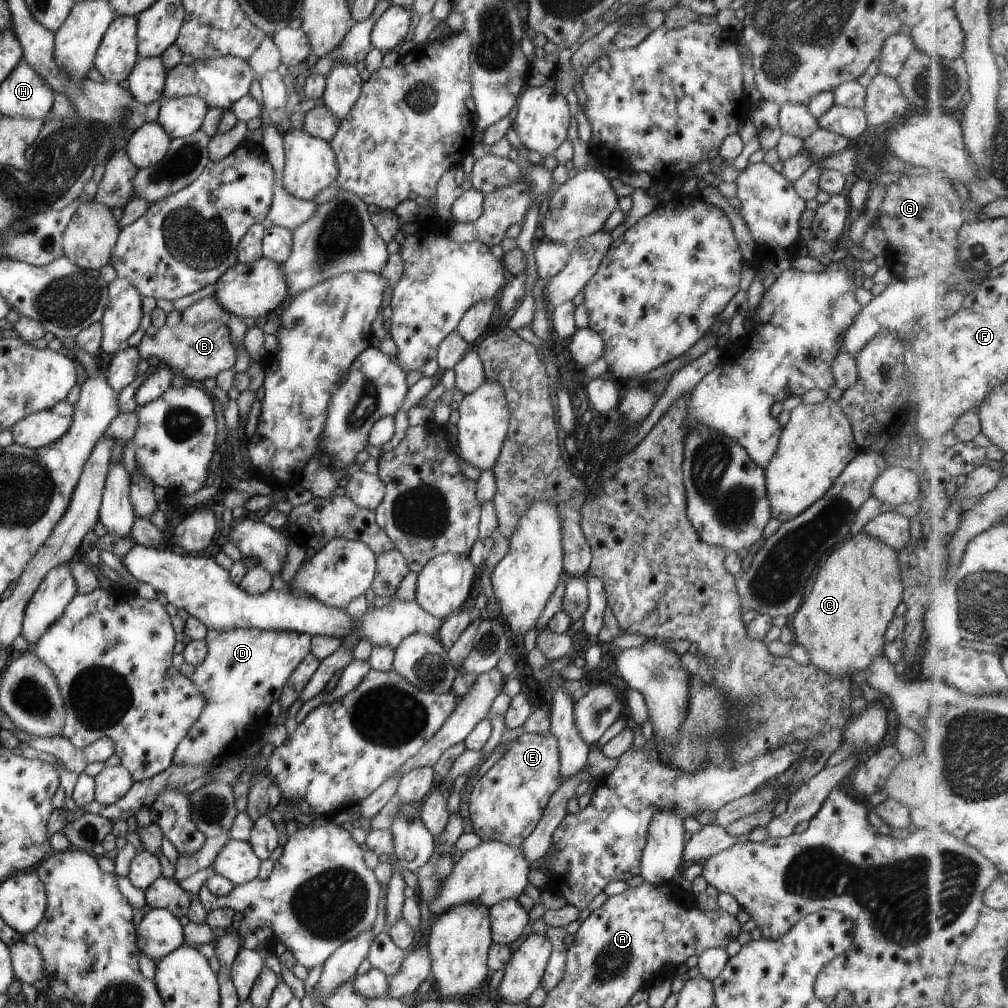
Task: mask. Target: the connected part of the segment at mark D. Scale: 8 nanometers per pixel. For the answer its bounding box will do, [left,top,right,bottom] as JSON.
[173,629,311,765]

